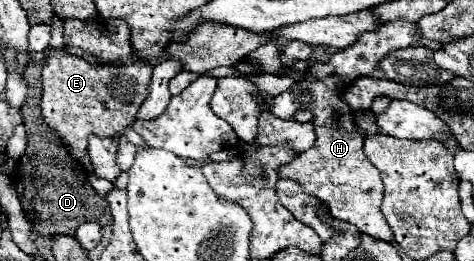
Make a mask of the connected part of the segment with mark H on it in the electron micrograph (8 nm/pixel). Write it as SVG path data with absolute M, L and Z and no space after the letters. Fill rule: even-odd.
M409 20L389 22L389 26L381 26L381 30L375 30L373 34L361 34L361 38L353 46L339 50L335 56L331 56L329 62L313 64L311 70L307 72L307 78L293 84L295 94L299 94L301 90L309 90L313 96L313 102L309 104L309 112L313 112L315 116L311 122L317 132L317 142L309 150L293 158L291 164L285 164L285 168L279 170L279 176L293 178L295 182L301 184L305 192L323 200L329 206L329 214L333 218L349 222L357 226L359 232L379 240L393 238L379 210L381 198L383 198L381 174L365 158L363 138L353 130L349 106L345 106L345 102L341 102L339 96L355 78L375 74L379 60L389 50L415 46L419 40L421 40L421 32L417 28L417 22L409 22Z

